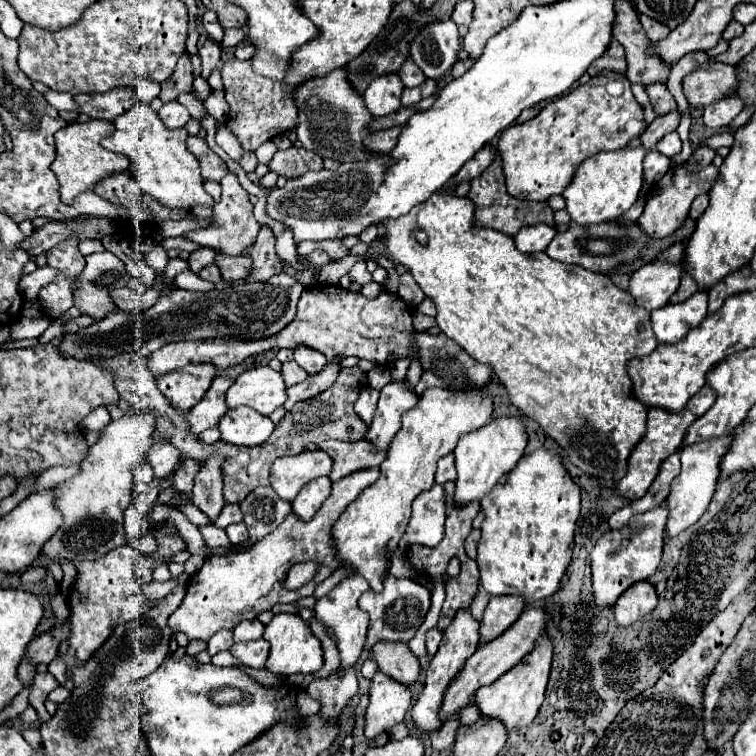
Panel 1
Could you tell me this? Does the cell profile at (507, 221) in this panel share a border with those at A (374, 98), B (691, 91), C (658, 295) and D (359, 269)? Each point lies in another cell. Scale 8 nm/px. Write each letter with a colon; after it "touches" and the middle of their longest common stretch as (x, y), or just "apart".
A: apart
B: apart
C: apart
D: apart

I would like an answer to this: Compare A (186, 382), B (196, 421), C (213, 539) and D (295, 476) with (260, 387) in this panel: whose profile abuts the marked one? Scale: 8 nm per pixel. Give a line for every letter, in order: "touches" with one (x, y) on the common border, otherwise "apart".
A: apart
B: touches (226, 393)
C: apart
D: apart

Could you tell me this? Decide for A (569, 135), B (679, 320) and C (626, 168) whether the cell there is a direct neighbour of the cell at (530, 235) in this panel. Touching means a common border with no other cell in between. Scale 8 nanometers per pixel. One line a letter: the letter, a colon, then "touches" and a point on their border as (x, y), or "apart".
A: apart
B: apart
C: apart

